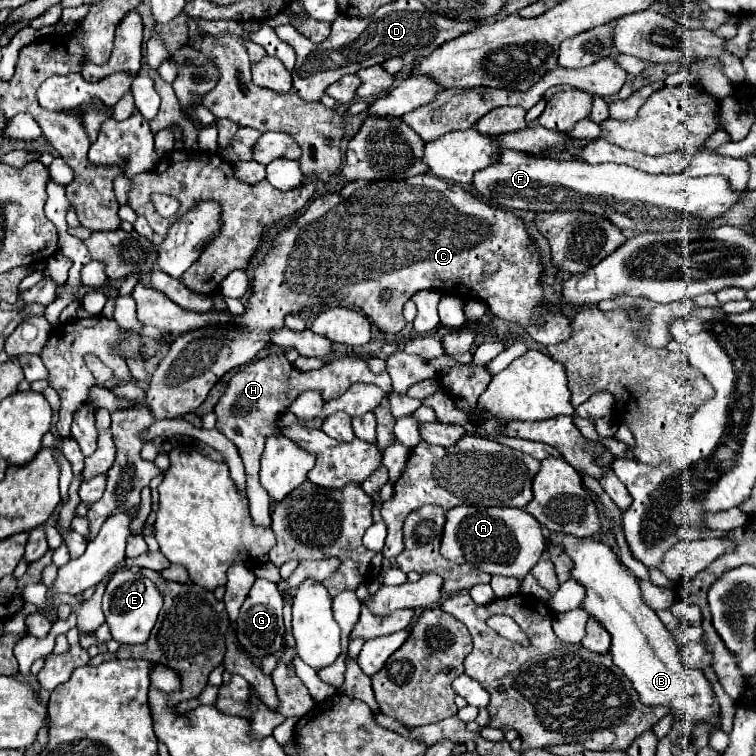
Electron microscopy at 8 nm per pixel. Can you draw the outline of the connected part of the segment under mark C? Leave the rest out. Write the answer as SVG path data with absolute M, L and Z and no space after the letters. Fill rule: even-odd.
M430 173L406 181L352 181L342 191L314 199L310 209L290 223L288 229L278 233L272 253L256 269L256 279L252 283L254 293L246 305L246 313L236 317L238 329L220 331L218 327L204 327L176 337L152 375L146 403L152 409L154 419L174 419L196 411L224 373L250 363L254 355L268 345L268 333L284 327L284 317L288 313L298 313L304 307L316 305L316 299L324 303L346 301L346 305L362 309L380 331L398 333L406 327L406 319L402 317L404 303L418 291L436 289L454 293L466 301L484 301L492 315L516 323L536 343L562 343L572 335L572 321L544 297L540 285L544 263L538 247L530 241L532 237L518 215L490 207L460 185L450 185ZM384 291L390 293L390 299L386 301L382 301Z

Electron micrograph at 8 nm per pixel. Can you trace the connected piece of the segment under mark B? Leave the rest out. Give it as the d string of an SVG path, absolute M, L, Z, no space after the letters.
M552 535L552 541L556 545L562 545L564 551L574 561L572 577L580 581L586 587L586 599L580 605L590 617L598 619L606 631L612 635L612 647L610 653L614 657L614 663L624 671L624 675L632 681L634 689L640 695L640 701L644 705L664 705L670 711L676 713L674 719L692 719L696 723L718 723L720 719L720 705L716 701L716 695L712 691L710 681L702 675L702 671L690 671L682 663L680 647L676 645L674 637L668 633L668 629L662 625L658 615L640 599L640 587L636 577L620 563L620 559L612 553L612 549L600 541L594 539L576 539L572 535Z

